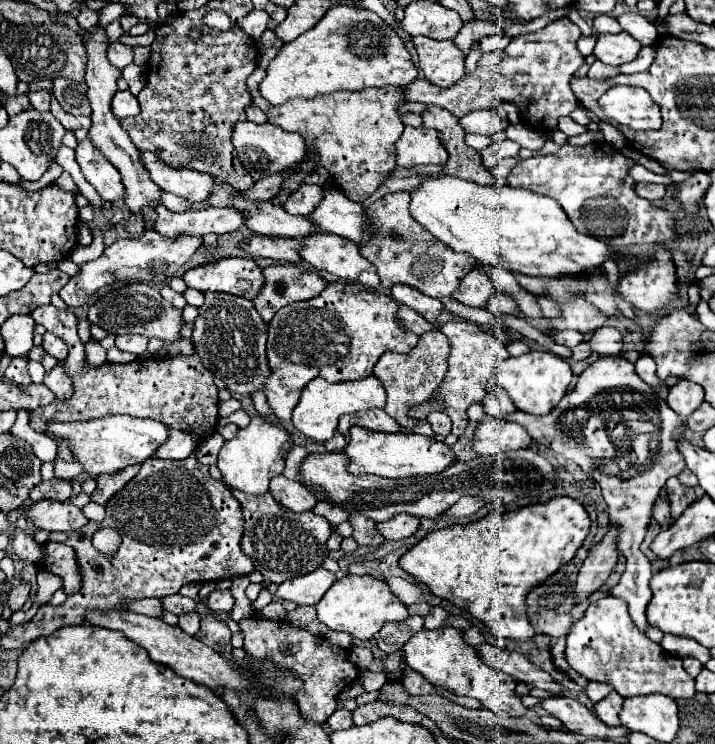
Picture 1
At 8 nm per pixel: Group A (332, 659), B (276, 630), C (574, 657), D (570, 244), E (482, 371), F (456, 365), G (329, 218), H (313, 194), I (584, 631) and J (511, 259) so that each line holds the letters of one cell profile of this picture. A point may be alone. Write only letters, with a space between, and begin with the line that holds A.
A B
C I
D J
E F
G
H

